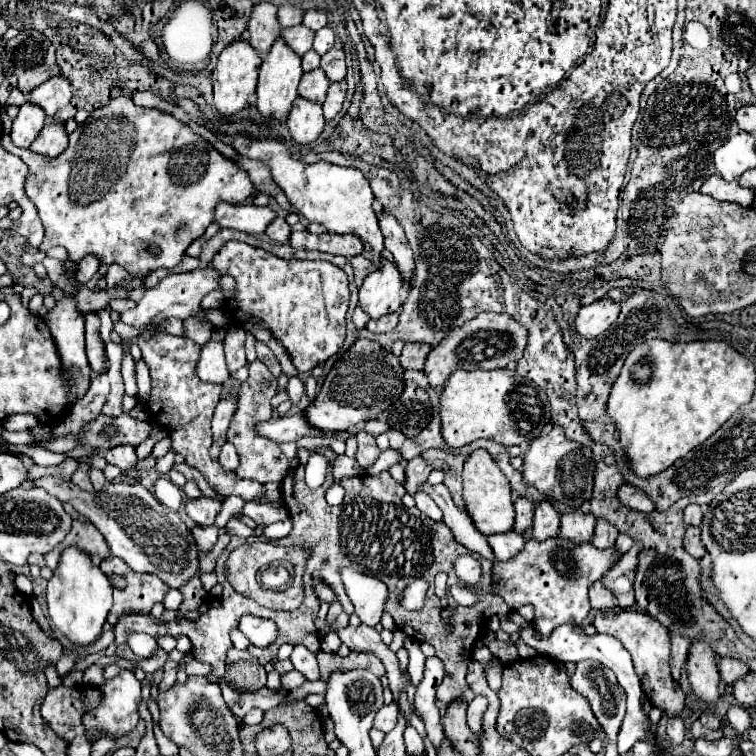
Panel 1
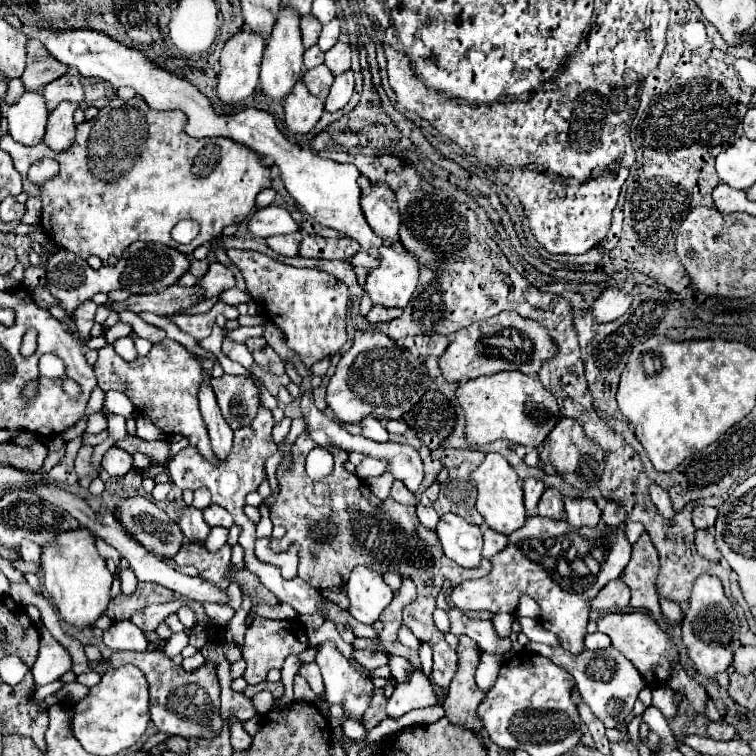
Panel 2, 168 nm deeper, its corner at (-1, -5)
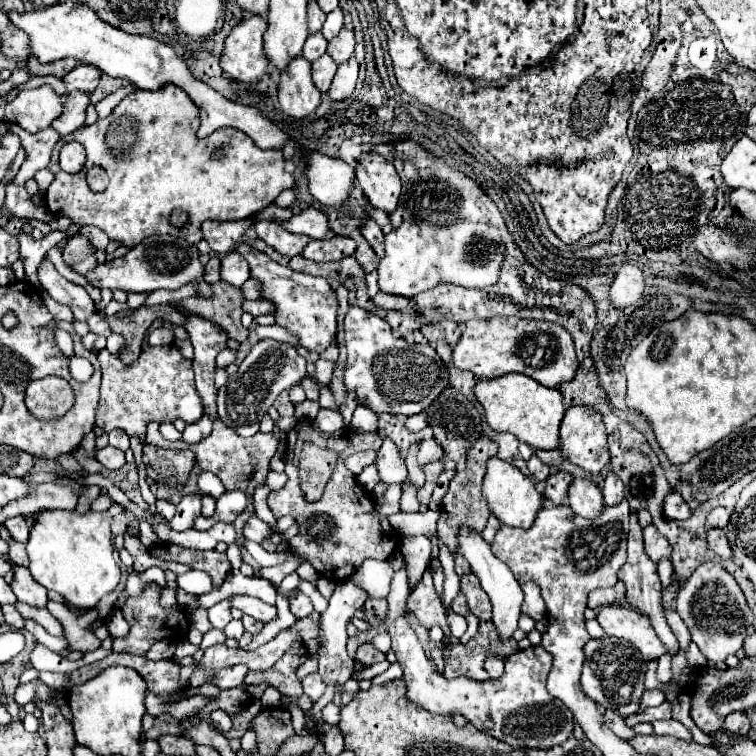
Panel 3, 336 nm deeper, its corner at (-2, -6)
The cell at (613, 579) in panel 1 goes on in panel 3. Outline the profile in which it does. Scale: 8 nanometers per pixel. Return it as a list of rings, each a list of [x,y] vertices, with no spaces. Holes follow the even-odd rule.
[[[649,525],[647,529],[643,529],[643,537],[645,537],[645,553],[659,563],[661,559],[671,559],[671,549],[669,543],[665,541],[665,537],[655,529],[655,525]]]

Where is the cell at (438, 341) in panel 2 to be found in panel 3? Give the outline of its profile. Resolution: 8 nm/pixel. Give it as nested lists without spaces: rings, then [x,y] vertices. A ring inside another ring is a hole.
[[[439,321],[439,323],[433,323],[433,325],[425,325],[425,327],[421,329],[421,333],[425,335],[425,339],[427,339],[431,345],[437,343],[439,339],[447,341],[449,345],[455,345],[455,343],[459,341],[459,337],[461,337],[461,329],[459,329],[459,325],[453,323],[453,321]]]

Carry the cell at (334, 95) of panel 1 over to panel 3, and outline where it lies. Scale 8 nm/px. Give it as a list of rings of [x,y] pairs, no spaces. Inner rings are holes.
[[[351,57],[349,61],[345,61],[345,65],[339,65],[331,89],[329,89],[329,99],[331,101],[345,101],[347,97],[351,97],[351,93],[355,91],[355,83],[357,83],[357,73],[359,73],[359,63],[355,57]]]

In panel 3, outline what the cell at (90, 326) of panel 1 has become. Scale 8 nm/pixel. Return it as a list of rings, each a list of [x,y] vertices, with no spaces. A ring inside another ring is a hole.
[[[47,259],[39,265],[39,281],[41,281],[41,287],[55,301],[71,307],[77,321],[87,321],[93,313],[97,313],[97,307],[95,307],[93,299],[87,295],[87,291],[83,287],[67,281],[65,277],[61,277],[57,273],[57,269],[53,267],[53,263]]]

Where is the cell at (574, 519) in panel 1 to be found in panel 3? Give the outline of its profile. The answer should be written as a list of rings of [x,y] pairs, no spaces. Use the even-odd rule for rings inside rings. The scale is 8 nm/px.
[[[575,477],[573,483],[569,485],[569,507],[573,513],[585,517],[585,519],[595,519],[603,511],[603,495],[601,489],[591,483],[589,479]]]

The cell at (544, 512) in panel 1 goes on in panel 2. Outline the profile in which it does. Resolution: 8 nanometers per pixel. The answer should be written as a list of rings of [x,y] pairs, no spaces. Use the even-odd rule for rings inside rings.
[[[546,488],[540,502],[538,502],[538,514],[540,516],[550,516],[550,518],[562,518],[564,514],[564,502],[562,494],[556,488]]]

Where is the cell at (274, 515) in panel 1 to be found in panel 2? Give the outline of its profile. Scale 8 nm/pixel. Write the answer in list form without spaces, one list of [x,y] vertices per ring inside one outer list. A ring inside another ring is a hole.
[[[210,504],[204,510],[204,520],[206,520],[208,526],[224,526],[224,528],[230,528],[234,524],[230,512],[224,510],[224,508],[220,508],[218,504]]]

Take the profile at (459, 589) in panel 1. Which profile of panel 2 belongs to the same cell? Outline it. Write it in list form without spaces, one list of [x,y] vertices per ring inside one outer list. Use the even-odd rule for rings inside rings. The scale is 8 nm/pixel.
[[[532,516],[526,520],[526,524],[512,532],[508,536],[508,548],[504,552],[498,552],[490,562],[492,570],[488,576],[480,580],[466,580],[458,584],[450,600],[456,608],[462,612],[468,610],[490,610],[492,614],[498,612],[514,612],[516,604],[522,594],[530,594],[542,608],[540,622],[546,630],[554,632],[564,646],[564,650],[572,652],[578,656],[584,650],[584,636],[586,636],[586,624],[588,624],[588,614],[590,614],[590,600],[610,582],[616,580],[626,564],[630,562],[630,548],[632,544],[626,538],[626,526],[616,526],[614,528],[576,528],[568,524],[566,520],[548,520],[544,516]]]

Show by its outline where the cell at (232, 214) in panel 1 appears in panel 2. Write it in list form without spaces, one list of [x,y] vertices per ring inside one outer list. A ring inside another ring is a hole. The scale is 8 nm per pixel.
[[[266,206],[262,210],[256,210],[248,222],[248,228],[254,236],[268,238],[274,234],[292,234],[300,230],[300,224],[296,224],[286,208],[280,206]]]

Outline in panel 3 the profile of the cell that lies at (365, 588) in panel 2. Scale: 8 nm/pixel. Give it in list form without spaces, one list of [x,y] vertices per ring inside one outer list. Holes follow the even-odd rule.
[[[367,559],[351,577],[351,581],[357,587],[361,587],[369,599],[385,599],[389,593],[391,577],[393,577],[393,569],[389,561]]]

